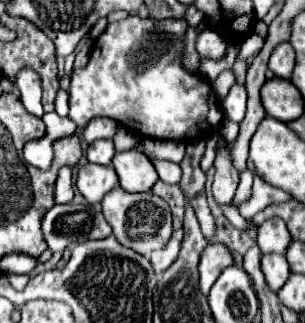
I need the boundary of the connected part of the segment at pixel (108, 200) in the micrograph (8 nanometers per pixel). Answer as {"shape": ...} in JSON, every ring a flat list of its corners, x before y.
{"shape":[[116,186,114,190,110,190,110,194,106,194,102,198,102,214,108,220,108,224,112,226,116,240,122,246,126,246,142,256,146,256,154,250,164,250,172,236,170,206,166,200,162,200,160,196,156,196,152,192,130,194,130,192,122,190,120,186]]}

